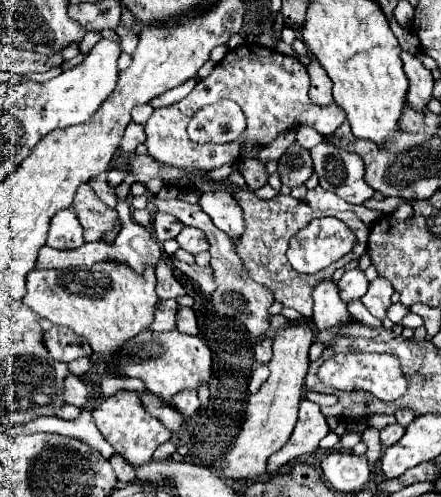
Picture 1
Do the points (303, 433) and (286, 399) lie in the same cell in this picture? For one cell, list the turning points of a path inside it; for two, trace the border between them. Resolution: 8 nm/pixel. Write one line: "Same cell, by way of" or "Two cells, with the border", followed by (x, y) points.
Two cells, with the border (267, 471), (268, 458), (286, 444), (294, 431), (299, 416), (299, 405), (303, 398)

